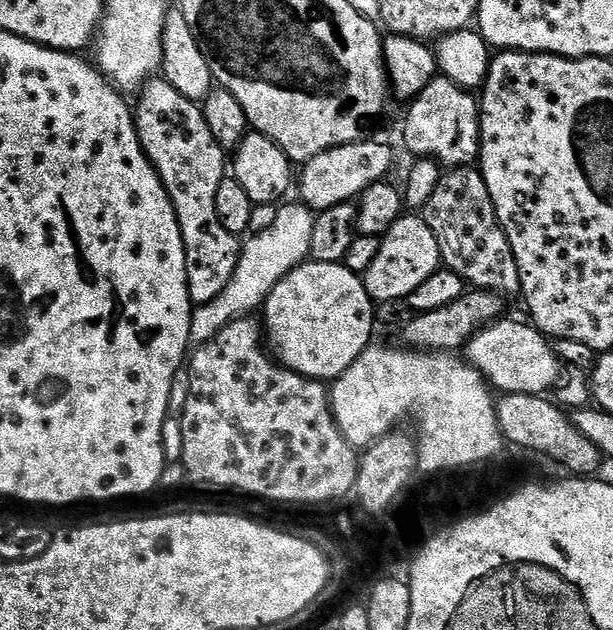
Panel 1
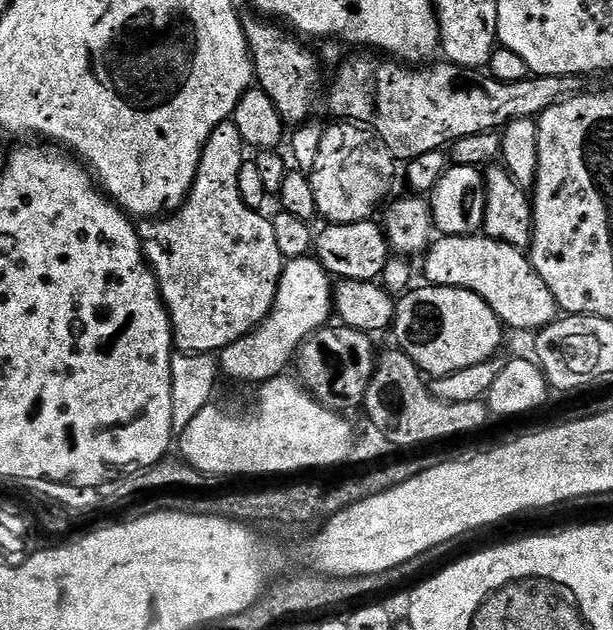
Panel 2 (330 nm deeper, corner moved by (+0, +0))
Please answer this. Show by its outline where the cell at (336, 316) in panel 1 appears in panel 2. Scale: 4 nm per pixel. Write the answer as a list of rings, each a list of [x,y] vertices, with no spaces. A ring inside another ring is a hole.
[[[307,255],[287,261],[270,314],[262,324],[218,354],[221,373],[232,380],[245,380],[251,386],[259,386],[270,378],[285,375],[287,368],[284,367],[295,361],[301,344],[333,319],[333,291],[333,277],[328,275],[319,260]]]

